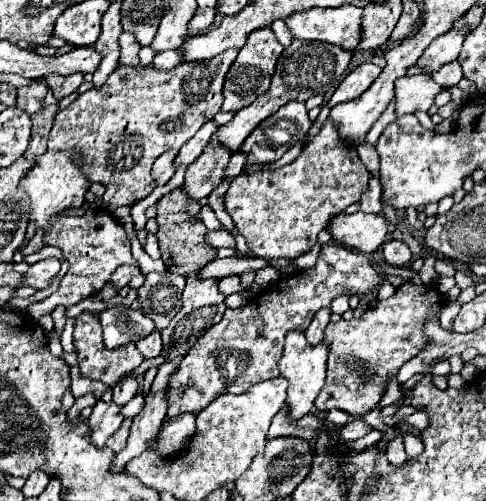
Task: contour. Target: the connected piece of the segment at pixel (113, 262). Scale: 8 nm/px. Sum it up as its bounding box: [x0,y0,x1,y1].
[25,209,135,321]

